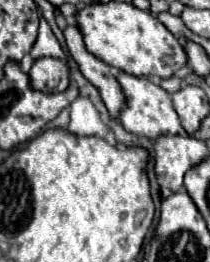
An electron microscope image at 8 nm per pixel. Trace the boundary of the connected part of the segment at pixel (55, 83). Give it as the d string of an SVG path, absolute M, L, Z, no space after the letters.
M41 57L33 63L31 71L31 87L39 89L43 93L59 93L65 91L69 87L69 65L63 63L61 59L53 59L53 57Z

